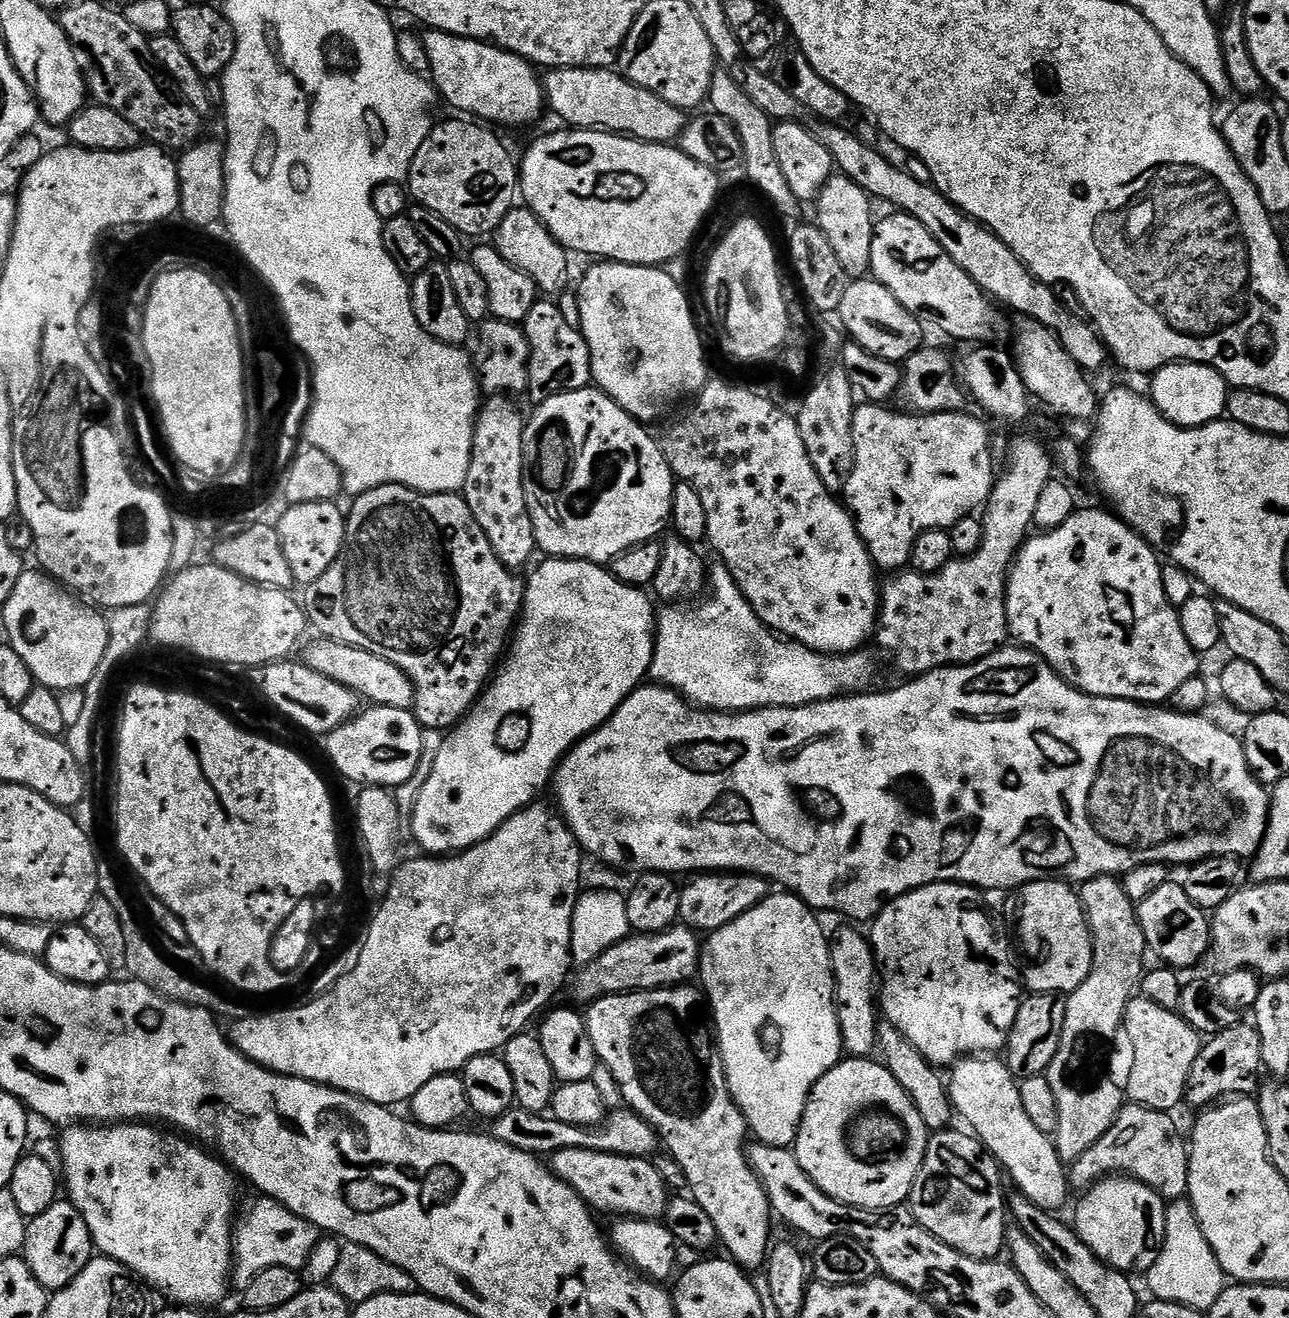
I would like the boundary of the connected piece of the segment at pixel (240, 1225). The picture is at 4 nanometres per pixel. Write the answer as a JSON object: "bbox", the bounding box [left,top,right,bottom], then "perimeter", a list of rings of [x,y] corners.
{"bbox":[234,1198,322,1290],"perimeter":[[[260,1198],[260,1201],[239,1217],[234,1228],[234,1284],[242,1290],[262,1274],[262,1270],[270,1270],[274,1266],[303,1269],[316,1243],[322,1239],[319,1228],[315,1228],[306,1218],[298,1218],[290,1209],[284,1208],[277,1200]]]}

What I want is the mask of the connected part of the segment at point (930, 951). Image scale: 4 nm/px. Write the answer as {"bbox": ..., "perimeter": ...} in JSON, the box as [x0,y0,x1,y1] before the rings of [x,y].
{"bbox":[870,882,1022,1066],"perimeter":[[[941,882],[938,884],[928,884],[925,888],[915,888],[905,896],[899,896],[896,900],[885,903],[884,908],[875,920],[871,921],[870,943],[872,952],[876,956],[878,965],[878,1004],[882,1009],[882,1016],[889,1024],[893,1024],[904,1037],[932,1064],[937,1066],[955,1065],[965,1058],[976,1058],[981,1054],[996,1054],[1005,1047],[1008,1042],[1008,1035],[1012,1032],[1014,1018],[1018,1018],[1020,1001],[1022,996],[1022,984],[1018,979],[1018,968],[1012,965],[1012,960],[1008,957],[1008,944],[996,933],[996,928],[992,925],[992,920],[988,917],[988,912],[984,909],[984,904],[980,901],[981,889],[971,884],[950,884]]]}

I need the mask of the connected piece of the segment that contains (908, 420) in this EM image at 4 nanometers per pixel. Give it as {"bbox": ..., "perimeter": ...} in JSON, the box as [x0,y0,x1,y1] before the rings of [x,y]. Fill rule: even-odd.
{"bbox":[843,402,994,574],"perimeter":[[[864,402],[859,405],[854,414],[852,423],[852,437],[854,438],[854,450],[856,451],[856,464],[852,467],[852,473],[848,481],[844,483],[843,495],[848,496],[846,507],[852,513],[856,526],[864,538],[864,545],[872,553],[872,559],[877,569],[888,571],[888,574],[903,569],[912,559],[914,546],[920,540],[923,532],[943,528],[951,530],[960,520],[969,519],[973,514],[979,513],[987,505],[988,499],[992,496],[994,485],[994,472],[992,476],[992,436],[988,428],[976,416],[968,416],[967,411],[962,412],[934,412],[931,414],[907,414],[899,416],[891,412],[888,406],[880,402]]]}

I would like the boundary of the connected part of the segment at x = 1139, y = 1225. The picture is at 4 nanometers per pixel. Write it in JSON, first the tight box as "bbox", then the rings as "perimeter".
{"bbox":[1074,1174,1168,1274],"perimeter":[[[1119,1174],[1099,1180],[1083,1193],[1080,1205],[1076,1208],[1074,1230],[1094,1250],[1094,1254],[1104,1264],[1129,1274],[1146,1274],[1158,1262],[1158,1254],[1166,1238],[1166,1214],[1168,1209],[1163,1196],[1159,1196],[1150,1186],[1133,1180],[1131,1176]]]}

